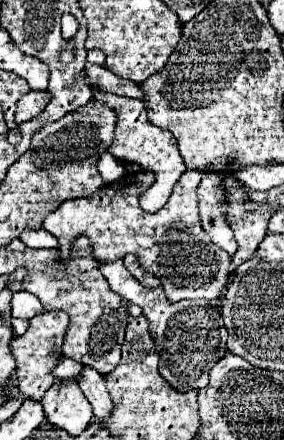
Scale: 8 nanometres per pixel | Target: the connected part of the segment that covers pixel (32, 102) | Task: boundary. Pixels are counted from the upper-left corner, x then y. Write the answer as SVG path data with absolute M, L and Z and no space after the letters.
M46 90L42 92L28 92L26 96L22 96L16 104L16 122L28 122L32 120L36 114L42 112L42 108L46 108L46 104L50 102L50 94Z

